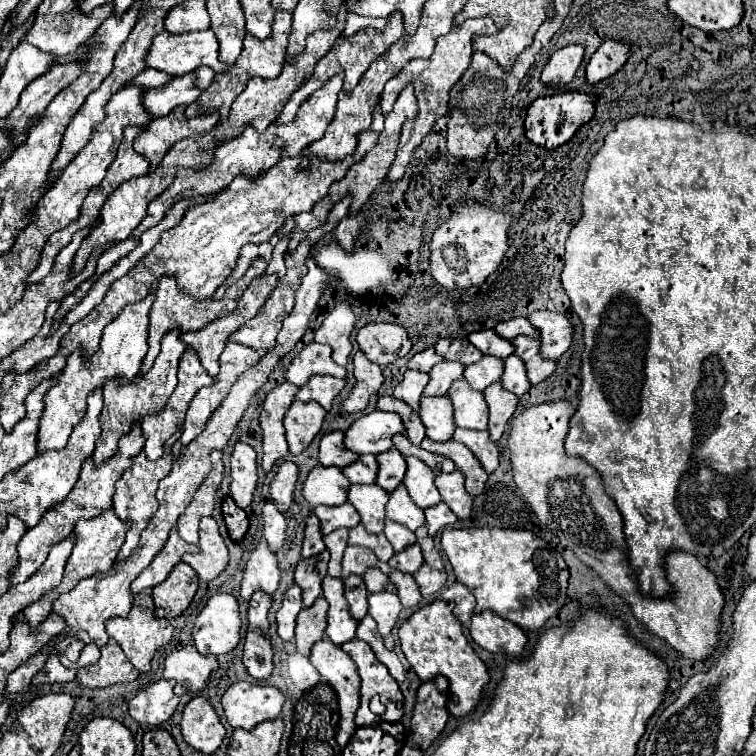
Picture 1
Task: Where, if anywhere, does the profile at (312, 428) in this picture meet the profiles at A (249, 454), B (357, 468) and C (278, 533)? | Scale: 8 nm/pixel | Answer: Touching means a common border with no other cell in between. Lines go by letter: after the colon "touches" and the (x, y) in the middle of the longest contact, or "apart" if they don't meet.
A: apart
B: apart
C: apart

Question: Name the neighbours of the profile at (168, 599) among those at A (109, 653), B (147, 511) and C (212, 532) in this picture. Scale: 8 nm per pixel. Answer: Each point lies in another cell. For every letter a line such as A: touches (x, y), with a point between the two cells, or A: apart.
A: apart
B: apart
C: touches (191, 568)

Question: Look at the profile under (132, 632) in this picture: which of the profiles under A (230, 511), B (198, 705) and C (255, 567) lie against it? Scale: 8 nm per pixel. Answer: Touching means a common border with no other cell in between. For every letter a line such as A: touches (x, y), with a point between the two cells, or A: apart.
A: apart
B: apart
C: apart

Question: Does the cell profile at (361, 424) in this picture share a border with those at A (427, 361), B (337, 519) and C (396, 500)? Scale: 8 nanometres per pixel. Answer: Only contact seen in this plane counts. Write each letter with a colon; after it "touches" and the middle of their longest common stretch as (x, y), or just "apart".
A: apart
B: apart
C: apart

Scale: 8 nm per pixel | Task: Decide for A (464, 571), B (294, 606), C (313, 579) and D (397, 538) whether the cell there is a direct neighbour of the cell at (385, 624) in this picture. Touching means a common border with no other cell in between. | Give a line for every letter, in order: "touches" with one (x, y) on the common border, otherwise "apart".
A: apart
B: apart
C: apart
D: apart

